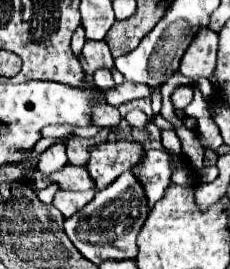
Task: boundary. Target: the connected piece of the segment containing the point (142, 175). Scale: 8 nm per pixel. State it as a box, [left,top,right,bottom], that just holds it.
[131,150,183,210]

